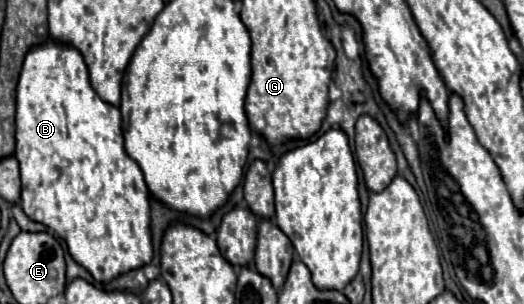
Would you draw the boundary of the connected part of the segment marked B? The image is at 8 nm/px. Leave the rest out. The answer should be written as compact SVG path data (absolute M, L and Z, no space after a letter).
M48 39L44 45L36 45L26 53L22 71L20 71L20 79L18 79L18 87L16 87L16 159L20 163L20 175L22 175L22 209L24 213L34 219L44 223L48 229L52 229L54 233L58 233L66 245L70 255L74 257L76 263L80 263L82 267L86 267L92 277L96 281L108 283L112 281L116 275L126 273L130 269L142 267L146 263L152 261L152 239L150 239L150 191L148 185L144 181L144 173L140 169L140 165L128 157L126 149L124 149L124 137L122 137L122 119L120 119L120 109L102 101L98 97L98 93L90 87L88 81L88 69L86 63L80 55L78 49L74 49L68 43L60 43L54 39Z

